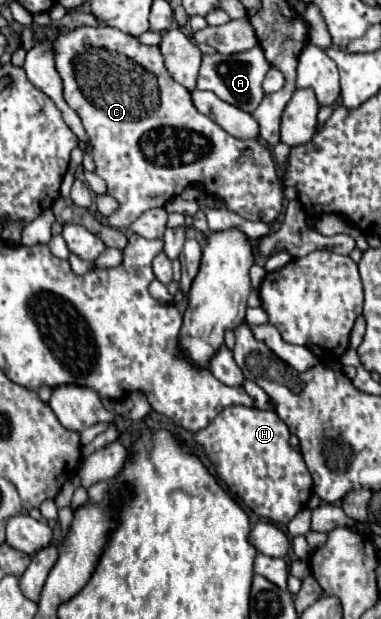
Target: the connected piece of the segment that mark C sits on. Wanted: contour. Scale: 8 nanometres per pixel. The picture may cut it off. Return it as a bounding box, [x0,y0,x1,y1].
[51,26,283,230]

